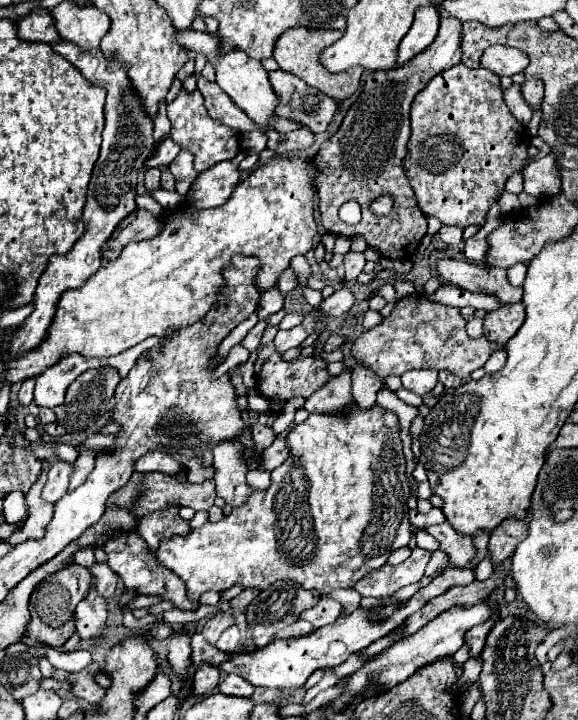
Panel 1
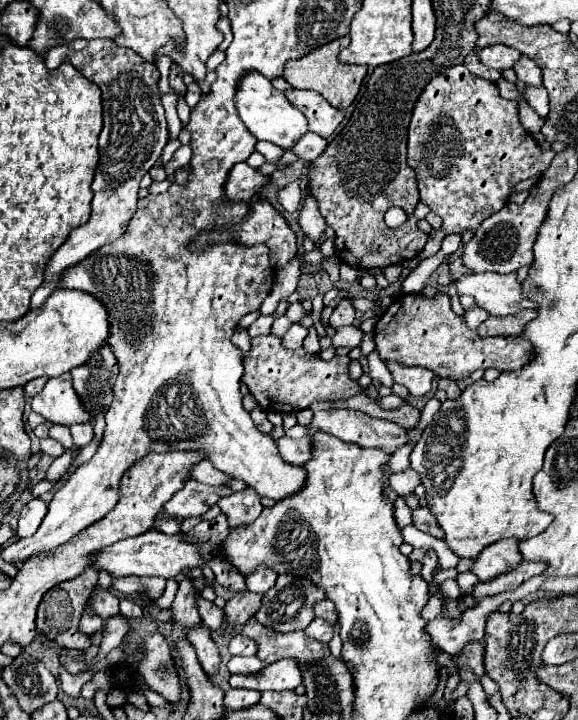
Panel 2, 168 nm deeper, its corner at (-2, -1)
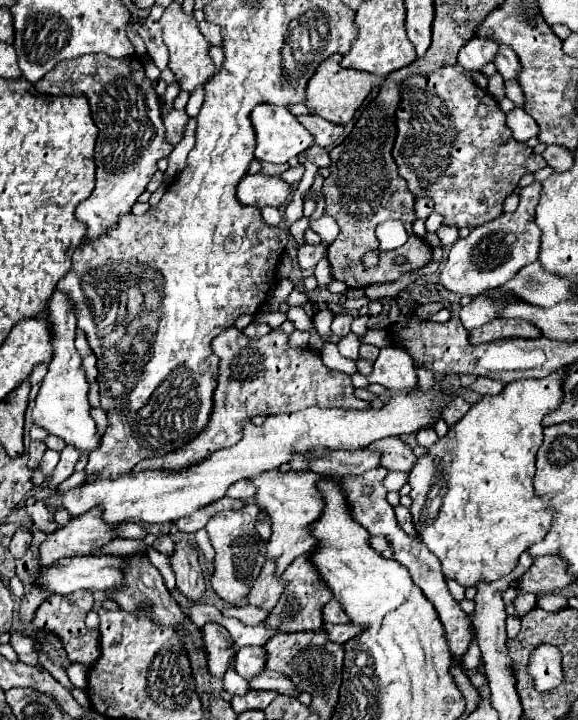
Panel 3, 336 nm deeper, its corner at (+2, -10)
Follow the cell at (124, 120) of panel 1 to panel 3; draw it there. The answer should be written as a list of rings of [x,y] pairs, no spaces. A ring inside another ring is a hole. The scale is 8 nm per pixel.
[[[86,54],[56,64],[34,88],[42,96],[86,96],[92,120],[98,126],[96,140],[96,186],[92,194],[76,208],[76,218],[86,224],[86,240],[94,240],[116,224],[120,214],[128,214],[136,198],[156,172],[156,162],[172,152],[172,144],[164,140],[164,124],[158,112],[160,98],[152,88],[152,80],[144,74],[138,56],[110,58],[102,54]]]

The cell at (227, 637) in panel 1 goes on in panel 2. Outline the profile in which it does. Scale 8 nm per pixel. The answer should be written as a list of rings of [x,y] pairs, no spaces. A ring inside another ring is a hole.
[[[234,635],[228,645],[228,651],[230,651],[230,655],[256,655],[258,647],[252,639],[248,639],[244,635]]]

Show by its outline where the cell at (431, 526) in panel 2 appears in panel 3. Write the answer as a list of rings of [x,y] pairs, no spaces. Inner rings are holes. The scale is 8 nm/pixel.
[[[396,506],[394,508],[396,512],[396,520],[398,520],[398,526],[402,526],[402,530],[406,530],[410,536],[416,536],[414,532],[414,526],[412,526],[412,516],[410,516],[410,510],[404,508],[404,506]]]

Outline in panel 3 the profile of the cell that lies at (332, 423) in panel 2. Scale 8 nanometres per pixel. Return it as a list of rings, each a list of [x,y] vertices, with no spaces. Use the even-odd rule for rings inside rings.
[[[386,438],[378,440],[368,446],[368,450],[380,450],[382,452],[382,466],[386,470],[400,470],[400,472],[410,472],[416,464],[416,456],[412,454],[410,446],[404,444],[400,438]]]

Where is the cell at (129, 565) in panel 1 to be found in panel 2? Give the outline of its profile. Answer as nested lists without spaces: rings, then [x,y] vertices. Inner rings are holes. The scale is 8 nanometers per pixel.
[[[198,597],[198,613],[202,617],[202,623],[206,623],[208,629],[220,629],[222,627],[222,619],[224,619],[224,611],[218,609],[212,601]]]

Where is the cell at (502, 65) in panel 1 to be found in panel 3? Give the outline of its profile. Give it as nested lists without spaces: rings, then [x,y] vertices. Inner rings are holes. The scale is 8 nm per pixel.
[[[472,36],[462,46],[462,50],[458,52],[458,60],[456,62],[464,70],[482,70],[484,64],[488,64],[488,62],[494,60],[496,52],[498,52],[498,44],[494,40]]]

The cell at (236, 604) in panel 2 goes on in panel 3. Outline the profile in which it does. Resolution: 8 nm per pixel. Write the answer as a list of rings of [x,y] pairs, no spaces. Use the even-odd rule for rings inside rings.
[[[266,560],[258,580],[250,590],[248,602],[264,610],[270,610],[274,608],[274,604],[278,604],[284,588],[286,588],[286,582],[282,580],[282,576],[276,576],[276,560]]]

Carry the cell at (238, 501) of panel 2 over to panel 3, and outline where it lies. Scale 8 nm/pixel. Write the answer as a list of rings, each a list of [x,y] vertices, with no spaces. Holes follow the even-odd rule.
[[[248,504],[244,510],[228,510],[216,514],[208,524],[206,530],[210,534],[210,542],[216,550],[216,572],[212,576],[212,588],[214,592],[232,606],[246,606],[248,604],[248,592],[250,584],[258,578],[264,562],[266,562],[266,544],[260,540],[256,532],[256,514],[258,506]]]

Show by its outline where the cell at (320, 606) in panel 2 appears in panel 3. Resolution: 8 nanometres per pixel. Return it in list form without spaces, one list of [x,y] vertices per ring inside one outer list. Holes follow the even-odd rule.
[[[332,598],[324,606],[324,622],[326,624],[346,624],[348,622],[348,616],[346,616],[346,612],[342,612],[342,606],[338,604],[338,600]]]

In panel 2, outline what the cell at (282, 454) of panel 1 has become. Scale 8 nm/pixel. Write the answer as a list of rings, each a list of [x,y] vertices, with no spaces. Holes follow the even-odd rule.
[[[280,437],[278,441],[278,451],[282,455],[282,459],[286,459],[286,463],[294,463],[294,465],[302,465],[306,463],[306,459],[310,459],[310,437],[302,437],[302,439],[290,439],[290,437]]]

